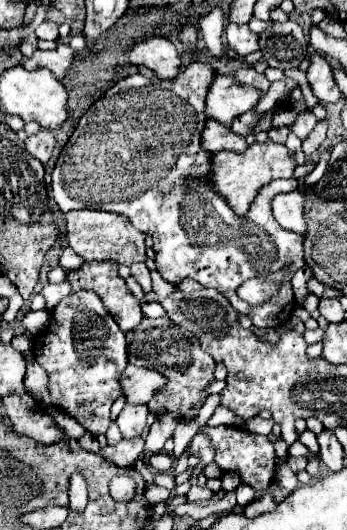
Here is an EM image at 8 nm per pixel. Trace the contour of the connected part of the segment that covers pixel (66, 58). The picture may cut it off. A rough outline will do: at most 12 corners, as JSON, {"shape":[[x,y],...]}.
{"shape":[[60,43],[54,51],[36,51],[22,65],[32,71],[46,67],[64,79],[74,49]]}

